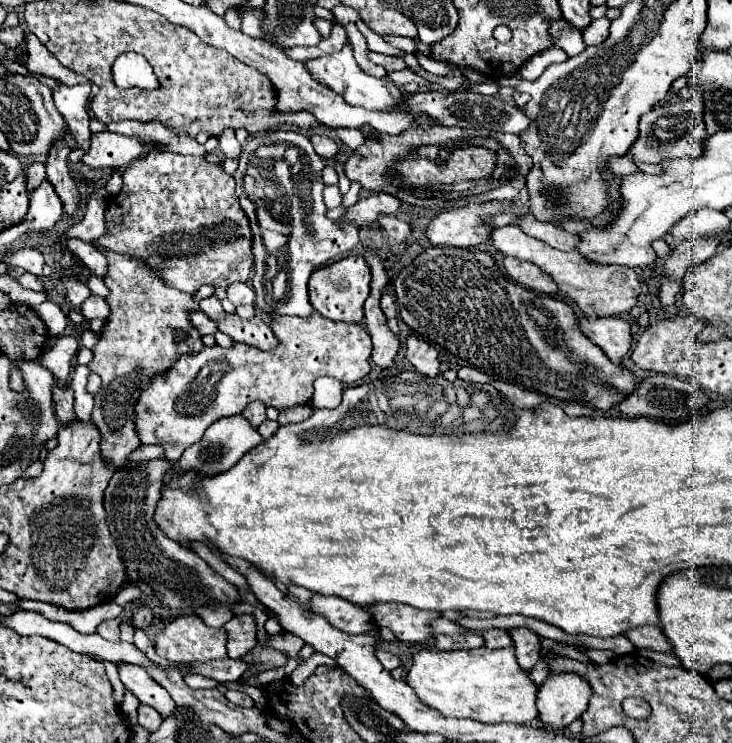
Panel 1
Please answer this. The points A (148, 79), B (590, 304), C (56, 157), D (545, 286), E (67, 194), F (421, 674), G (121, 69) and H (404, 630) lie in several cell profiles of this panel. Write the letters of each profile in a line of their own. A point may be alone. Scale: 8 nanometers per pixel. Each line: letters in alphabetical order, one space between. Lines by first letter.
A G
B
C E
D
F
H

